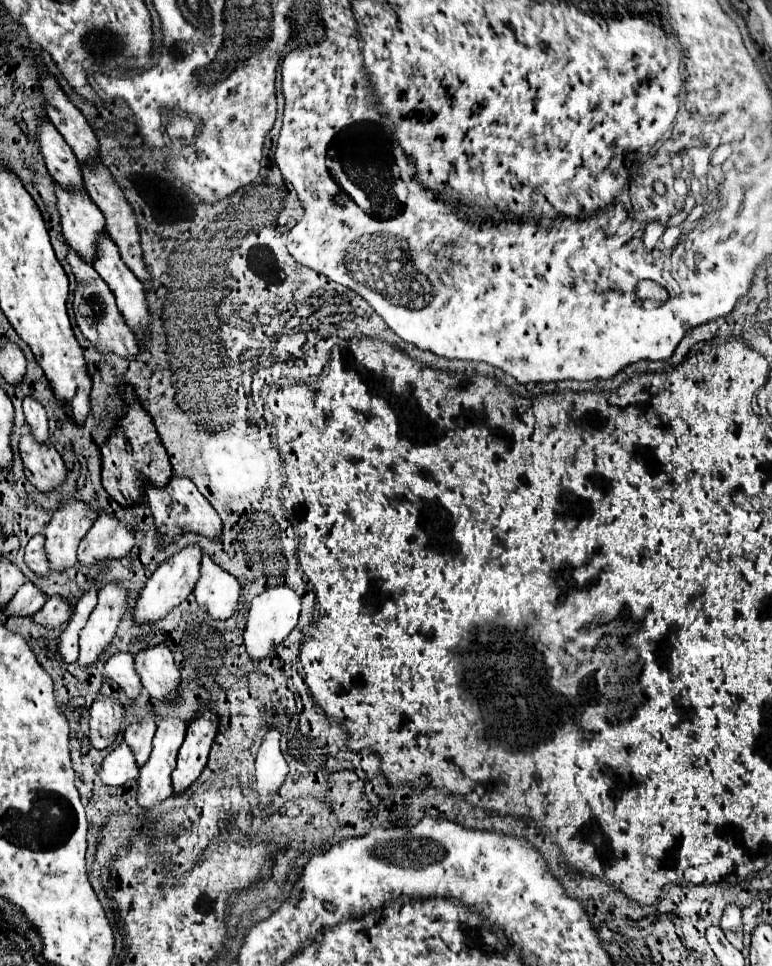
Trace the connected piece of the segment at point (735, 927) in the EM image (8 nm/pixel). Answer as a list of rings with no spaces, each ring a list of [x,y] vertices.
[[[728,904],[722,914],[720,922],[726,938],[730,944],[734,944],[738,950],[742,950],[742,918],[740,918],[740,908],[736,904]]]

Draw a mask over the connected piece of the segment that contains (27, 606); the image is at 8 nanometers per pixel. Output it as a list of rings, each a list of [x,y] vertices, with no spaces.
[[[26,582],[24,586],[18,588],[14,598],[6,604],[6,614],[18,614],[18,616],[32,616],[36,614],[44,604],[46,604],[46,594],[38,590],[32,582]]]

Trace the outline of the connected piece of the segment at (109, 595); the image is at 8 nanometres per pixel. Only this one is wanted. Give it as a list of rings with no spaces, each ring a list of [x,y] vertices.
[[[108,582],[98,592],[98,606],[90,614],[86,626],[80,634],[80,666],[90,666],[112,642],[116,628],[128,610],[128,590],[120,588],[116,582]]]

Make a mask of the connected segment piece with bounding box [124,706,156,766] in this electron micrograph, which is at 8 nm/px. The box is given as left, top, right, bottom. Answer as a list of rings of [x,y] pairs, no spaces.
[[[148,706],[146,712],[138,720],[126,724],[126,728],[124,728],[124,740],[132,748],[138,766],[142,766],[148,760],[150,752],[152,752],[152,736],[154,736],[154,732],[156,732],[154,706]]]

